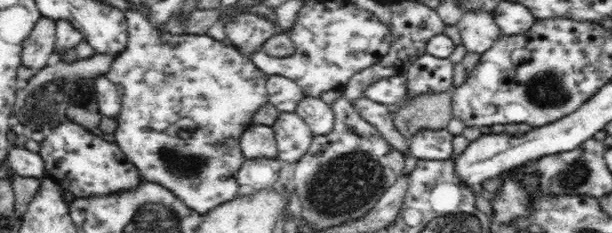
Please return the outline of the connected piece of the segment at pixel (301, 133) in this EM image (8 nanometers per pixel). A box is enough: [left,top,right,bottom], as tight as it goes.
[271,113,313,162]

